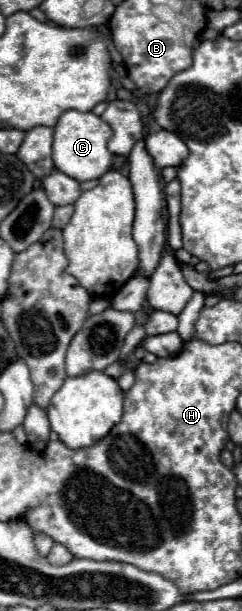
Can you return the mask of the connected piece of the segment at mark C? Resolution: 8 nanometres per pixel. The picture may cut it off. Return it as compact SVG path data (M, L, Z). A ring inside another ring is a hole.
M66 110L54 128L54 142L52 142L54 166L78 182L100 178L104 172L108 172L112 168L114 154L108 152L108 148L106 148L110 136L112 136L112 130L100 116L96 116L92 112Z

